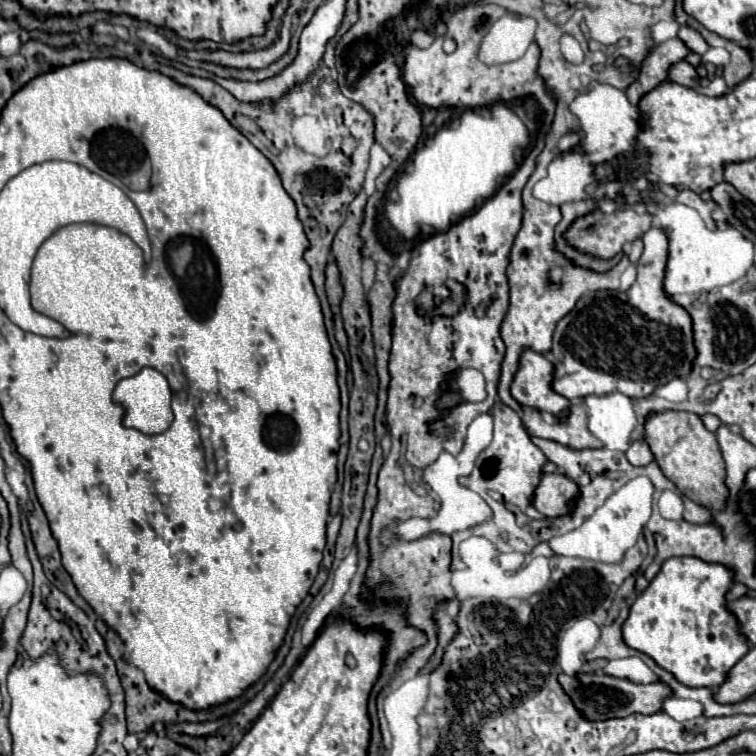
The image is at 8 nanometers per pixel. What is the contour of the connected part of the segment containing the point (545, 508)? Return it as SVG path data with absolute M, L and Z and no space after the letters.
M562 472L554 474L542 474L534 494L532 494L532 506L548 516L562 516L570 512L570 500L576 496L578 486L568 480Z

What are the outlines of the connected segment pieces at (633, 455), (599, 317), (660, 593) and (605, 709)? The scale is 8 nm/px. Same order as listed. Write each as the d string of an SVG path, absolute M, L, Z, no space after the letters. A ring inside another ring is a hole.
M636 440L630 444L630 448L626 450L626 458L630 464L634 466L646 466L654 460L652 452L650 452L650 446L644 442L644 440Z
M650 228L644 236L644 252L638 262L638 278L628 292L594 292L584 294L572 312L568 312L556 326L552 356L554 356L554 378L552 388L556 394L574 400L588 394L610 394L622 392L632 398L650 396L654 388L670 378L686 378L690 364L696 356L692 342L692 320L688 312L664 296L662 280L668 256L668 238L662 228ZM642 314L646 320L638 320Z
M688 556L668 558L650 586L636 598L628 618L622 624L622 638L626 646L650 656L660 668L674 674L674 678L684 686L718 688L724 682L728 670L750 650L748 640L740 634L736 618L726 610L724 594L732 584L730 570L720 564L706 564Z
M592 672L592 674L576 674L576 676L558 676L560 686L564 692L570 696L574 708L586 718L586 720L608 720L608 718L626 718L634 712L640 714L654 714L660 710L662 700L670 694L670 688L662 682L654 684L634 684L624 678L614 678L606 676L602 672Z

